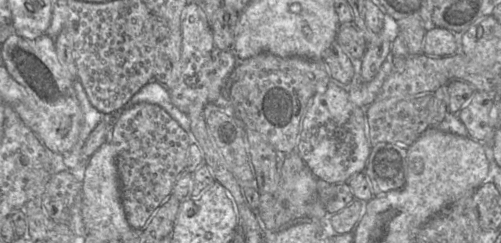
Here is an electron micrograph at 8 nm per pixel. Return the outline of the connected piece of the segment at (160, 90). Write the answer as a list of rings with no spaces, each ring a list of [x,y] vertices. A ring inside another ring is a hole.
[[[153,79],[136,93],[123,110],[138,103],[155,104],[163,108],[188,133],[191,132],[191,122],[186,113],[179,110],[171,101],[170,91],[160,82]]]

